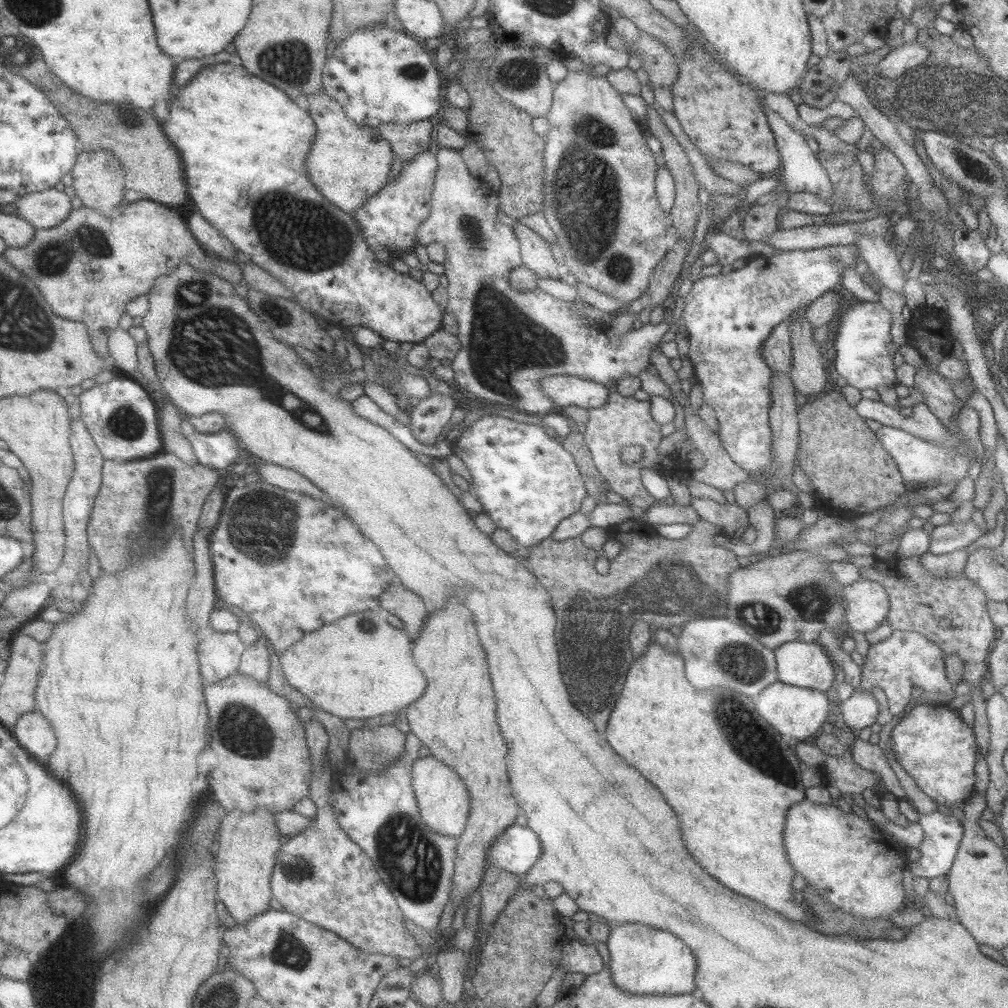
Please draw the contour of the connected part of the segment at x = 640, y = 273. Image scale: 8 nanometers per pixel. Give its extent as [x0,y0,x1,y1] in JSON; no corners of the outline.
[542,71,672,311]

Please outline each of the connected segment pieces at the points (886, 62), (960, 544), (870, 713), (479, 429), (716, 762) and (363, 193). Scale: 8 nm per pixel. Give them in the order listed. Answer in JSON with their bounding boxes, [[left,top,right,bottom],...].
[[876,40,928,79],[928,520,981,555],[838,692,877,730],[449,414,586,547],[604,643,813,925],[305,92,394,214]]

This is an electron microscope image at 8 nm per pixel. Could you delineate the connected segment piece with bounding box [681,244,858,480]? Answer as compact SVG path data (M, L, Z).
M855 244L849 245L837 245L829 247L815 248L808 251L803 250L791 250L782 251L782 254L775 254L773 256L758 256L747 260L747 263L742 269L733 269L726 275L718 273L715 276L705 276L695 279L690 286L689 292L685 295L682 302L682 317L684 320L684 325L686 327L686 332L688 336L688 354L687 357L690 360L696 380L701 387L702 391L702 402L709 405L711 409L714 410L715 420L717 421L717 426L719 426L719 438L718 441L722 448L727 452L727 455L731 458L731 461L735 465L741 468L741 471L745 472L745 475L749 477L756 477L761 480L767 473L769 473L769 468L771 467L771 430L768 423L768 408L770 405L770 374L771 369L763 362L760 357L760 346L764 343L765 338L769 336L771 330L773 330L780 322L785 319L802 306L808 305L812 300L815 300L821 293L829 290L835 290L836 288L841 288L840 284L840 270L845 265L854 266L853 256L855 256L854 251L858 252Z

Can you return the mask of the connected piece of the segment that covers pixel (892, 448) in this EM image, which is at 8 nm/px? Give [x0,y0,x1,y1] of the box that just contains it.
[875,427,970,486]

